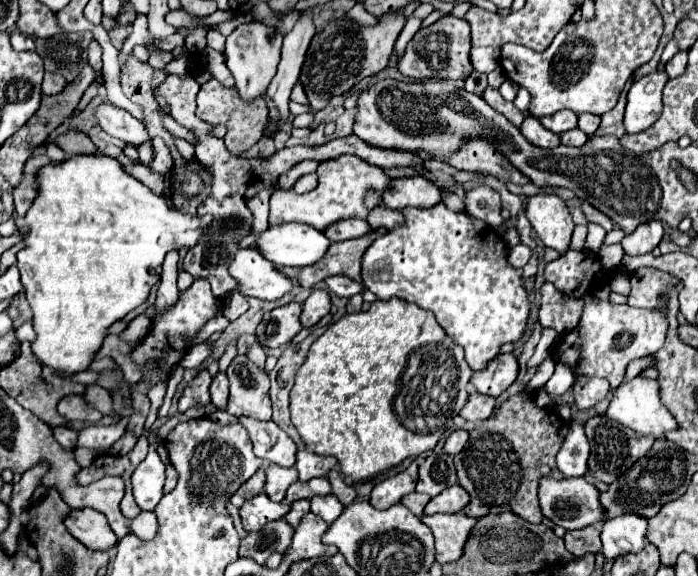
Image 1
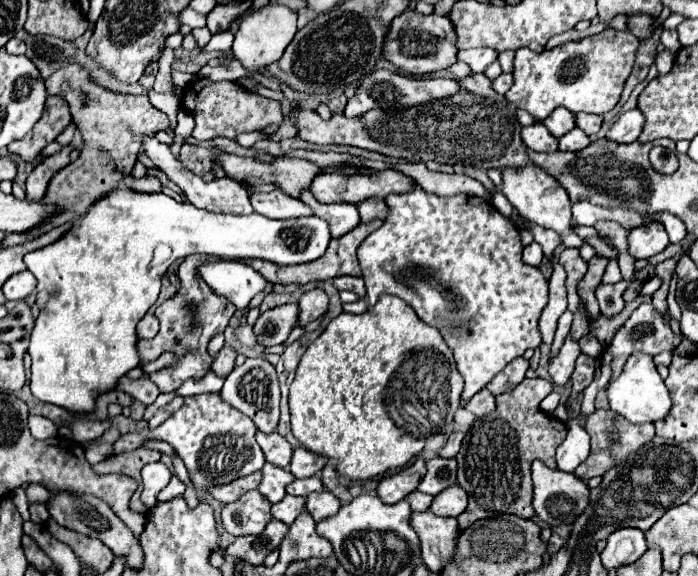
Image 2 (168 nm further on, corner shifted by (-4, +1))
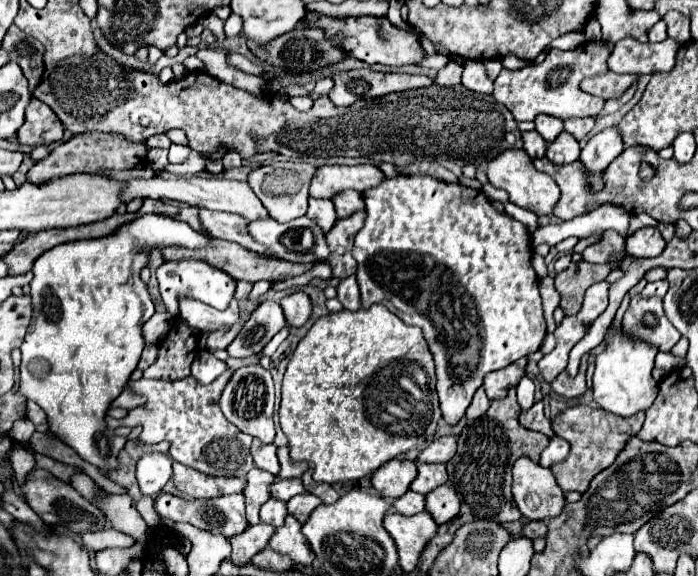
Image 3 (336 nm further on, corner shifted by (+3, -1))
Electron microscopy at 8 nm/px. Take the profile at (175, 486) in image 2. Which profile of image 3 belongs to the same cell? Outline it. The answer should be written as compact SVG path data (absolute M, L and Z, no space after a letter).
M159 494L155 498L155 510L161 518L171 518L175 522L187 522L193 524L199 530L207 530L211 534L223 534L223 536L237 536L245 532L247 520L245 520L245 500L243 494L233 494L233 496L217 496L209 500L185 500L177 498L171 494Z

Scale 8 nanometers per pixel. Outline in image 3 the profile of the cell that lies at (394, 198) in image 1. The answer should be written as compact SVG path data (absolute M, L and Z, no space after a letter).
M363 164L363 166L321 166L317 168L309 194L313 198L333 198L333 194L341 190L357 190L363 192L367 188L373 188L381 184L383 172L373 166L373 164Z

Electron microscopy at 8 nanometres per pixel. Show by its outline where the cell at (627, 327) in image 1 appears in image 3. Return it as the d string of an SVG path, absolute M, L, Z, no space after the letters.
M643 296L631 298L631 304L629 304L625 318L623 318L623 332L627 336L637 336L649 344L655 344L659 350L665 350L665 352L669 352L673 348L673 344L681 338L677 328L665 318L661 298L643 298Z

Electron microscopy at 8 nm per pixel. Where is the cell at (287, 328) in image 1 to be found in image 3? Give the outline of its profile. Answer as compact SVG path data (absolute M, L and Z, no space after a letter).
M261 302L251 318L243 324L237 338L227 346L229 356L233 358L247 358L259 354L263 346L285 326L283 310L277 302Z

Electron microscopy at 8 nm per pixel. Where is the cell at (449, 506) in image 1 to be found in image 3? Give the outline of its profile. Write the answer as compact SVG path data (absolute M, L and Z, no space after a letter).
M447 484L437 486L435 490L431 490L425 496L425 510L431 514L431 518L439 526L447 524L449 520L453 520L459 514L459 496Z

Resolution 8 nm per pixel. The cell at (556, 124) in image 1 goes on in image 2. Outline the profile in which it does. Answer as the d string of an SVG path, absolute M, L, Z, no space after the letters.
M556 108L546 120L542 120L542 124L550 130L552 136L560 138L560 136L564 136L566 132L570 132L572 128L576 128L576 118L574 118L574 114L572 114L570 110L566 110L566 108Z

